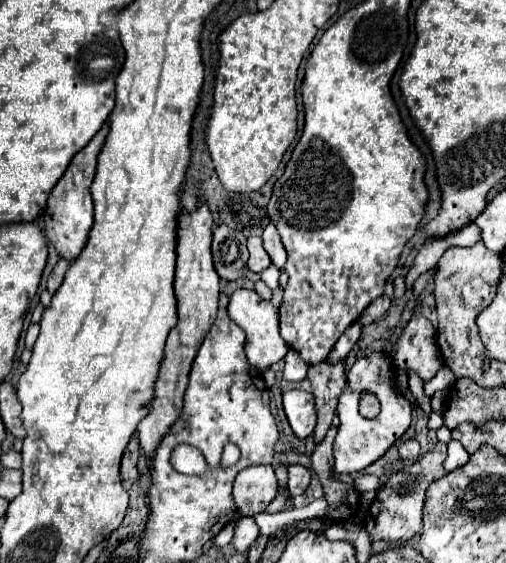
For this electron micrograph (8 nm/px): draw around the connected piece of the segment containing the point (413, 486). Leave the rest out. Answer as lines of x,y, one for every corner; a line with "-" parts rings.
437,443
433,451
429,451
427,455
423,455
417,463
413,463
411,467
391,475
385,481
385,487
379,489
377,499
373,501
373,505
369,507
367,517
367,527
369,527
369,535
373,541
409,541
413,539
423,523
421,523
421,511
423,511
423,499
425,499
425,491
427,487
441,479
443,475
447,475
443,461
447,457
447,445
445,443

